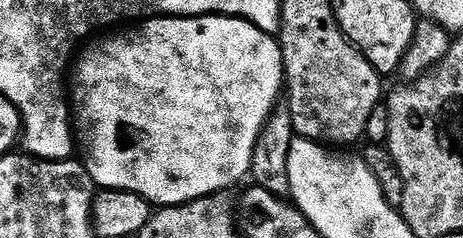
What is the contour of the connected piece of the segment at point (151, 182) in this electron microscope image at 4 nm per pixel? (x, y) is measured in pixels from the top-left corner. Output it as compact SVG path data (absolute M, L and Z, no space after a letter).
M174 16L171 18L149 18L143 22L137 23L135 26L128 26L123 30L116 30L108 35L112 34L113 36L108 36L105 40L98 41L97 44L88 42L83 45L82 51L74 60L76 85L74 85L73 88L71 85L70 88L70 112L74 117L74 140L79 147L80 144L84 147L82 163L85 170L90 174L93 185L100 190L122 190L123 192L133 192L142 198L146 198L149 204L153 206L171 206L173 204L188 204L191 200L200 200L204 196L215 196L217 194L227 193L229 191L227 188L234 187L243 176L247 177L252 171L252 158L256 154L260 142L260 135L264 130L265 124L268 122L269 116L272 115L274 109L277 107L278 101L276 101L276 99L278 99L279 96L281 99L282 89L286 84L286 77L284 75L284 49L281 48L279 39L277 39L275 35L258 30L258 26L254 26L249 20L239 20L237 16Z

